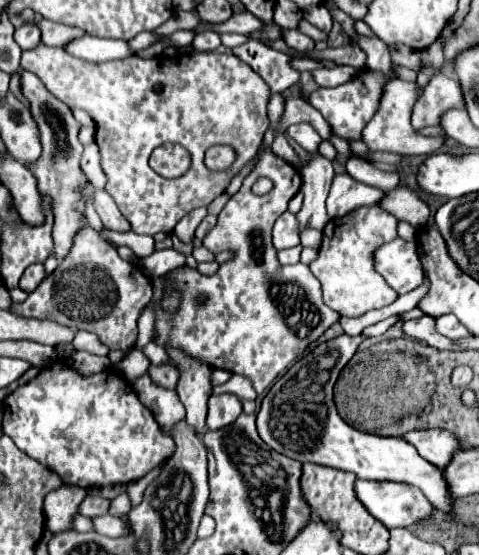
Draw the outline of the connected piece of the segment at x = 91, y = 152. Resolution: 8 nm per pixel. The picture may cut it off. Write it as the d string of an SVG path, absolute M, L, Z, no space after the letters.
M96 143L84 145L84 157L82 157L82 169L92 183L92 187L104 187L106 185L106 175L100 167L100 151Z

